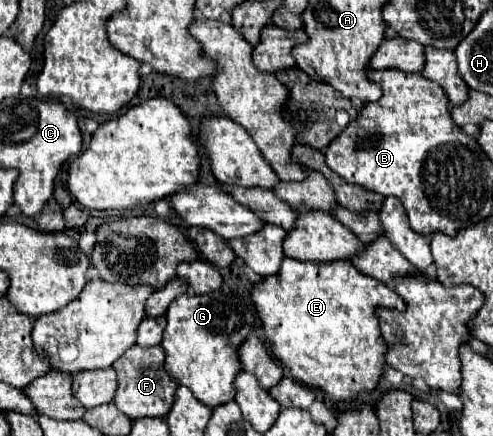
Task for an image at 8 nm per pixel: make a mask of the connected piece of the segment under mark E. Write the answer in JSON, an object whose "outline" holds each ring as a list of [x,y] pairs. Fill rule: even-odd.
{"outline":[[[284,256],[278,274],[264,276],[252,286],[250,300],[262,322],[272,354],[290,370],[294,380],[322,388],[332,400],[352,400],[358,392],[372,392],[378,386],[378,378],[382,376],[382,368],[386,366],[386,344],[384,340],[380,340],[374,308],[404,306],[400,296],[388,284],[380,284],[378,280],[358,272],[348,260],[312,264]]]}

